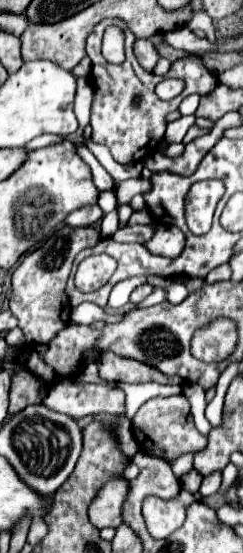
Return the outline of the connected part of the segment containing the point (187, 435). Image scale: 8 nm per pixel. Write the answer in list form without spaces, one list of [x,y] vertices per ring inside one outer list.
[[[182,393],[172,397],[154,397],[146,401],[132,417],[132,431],[140,445],[140,451],[160,457],[168,463],[176,461],[184,453],[202,451],[206,447],[206,437],[196,429],[190,413],[190,403]]]

